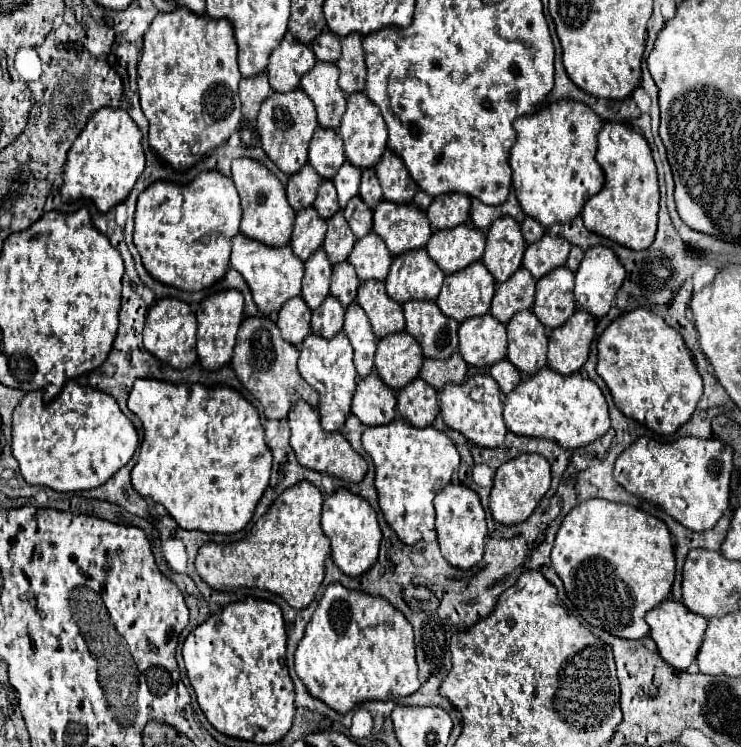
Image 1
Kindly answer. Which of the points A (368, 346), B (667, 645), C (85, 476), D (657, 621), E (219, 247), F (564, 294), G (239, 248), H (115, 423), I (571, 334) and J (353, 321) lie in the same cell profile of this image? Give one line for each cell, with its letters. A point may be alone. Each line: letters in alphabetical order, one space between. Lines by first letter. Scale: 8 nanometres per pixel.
A J
B D
C H
E
F
G
I

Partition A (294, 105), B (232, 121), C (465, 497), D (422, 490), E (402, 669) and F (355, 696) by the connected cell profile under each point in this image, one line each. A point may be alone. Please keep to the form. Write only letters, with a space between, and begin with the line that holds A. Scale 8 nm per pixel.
A
B
C
D
E F

